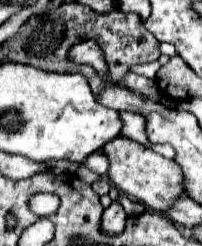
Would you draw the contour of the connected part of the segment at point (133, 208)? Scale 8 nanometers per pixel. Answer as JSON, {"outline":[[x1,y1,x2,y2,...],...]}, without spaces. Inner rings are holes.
{"outline":[[122,196,118,199,119,203,124,208,127,215,138,215,144,212,146,209,145,207,138,202,133,202,126,196]]}

